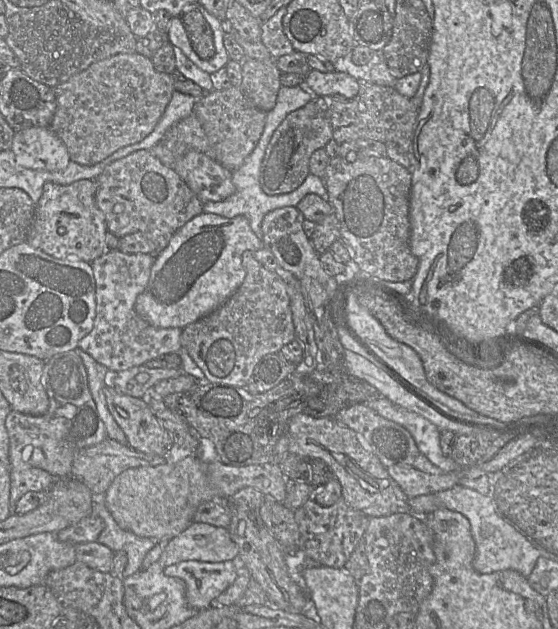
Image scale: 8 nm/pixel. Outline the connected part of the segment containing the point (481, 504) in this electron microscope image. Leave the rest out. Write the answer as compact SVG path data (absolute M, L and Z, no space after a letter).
M483 474L477 478L464 478L459 485L451 489L413 497L409 499L408 503L411 511L417 516L425 516L440 508L464 515L470 522L471 534L476 544L473 567L478 573L490 574L511 569L528 579L542 554L536 548L536 543L532 538L498 512L494 497L485 495L488 484L488 474Z

